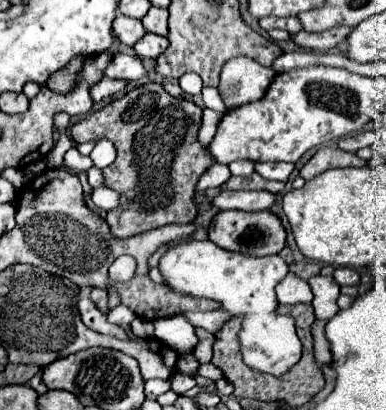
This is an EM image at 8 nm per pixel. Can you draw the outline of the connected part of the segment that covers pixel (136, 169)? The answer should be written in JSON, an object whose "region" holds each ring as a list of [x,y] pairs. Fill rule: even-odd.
{"region":[[[148,82],[112,100],[102,110],[78,120],[72,126],[72,140],[100,142],[110,140],[118,156],[104,168],[106,186],[120,192],[120,206],[110,210],[106,222],[116,238],[132,238],[168,224],[190,224],[196,218],[192,196],[200,176],[214,164],[198,142],[202,110],[186,98],[170,96],[162,84]],[[140,132],[140,164],[134,150]]]}

